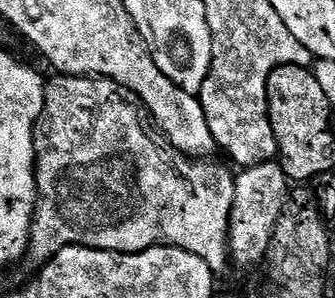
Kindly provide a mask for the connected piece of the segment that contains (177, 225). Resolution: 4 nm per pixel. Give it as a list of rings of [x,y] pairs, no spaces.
[[[70,74],[54,76],[46,82],[46,95],[44,96],[44,108],[42,115],[34,126],[34,179],[38,185],[38,202],[34,205],[34,223],[30,225],[29,257],[35,258],[38,264],[50,261],[56,252],[60,252],[66,246],[87,246],[93,250],[111,250],[121,254],[135,254],[144,252],[153,246],[171,246],[180,248],[184,252],[192,252],[192,256],[200,256],[204,264],[216,276],[222,276],[226,266],[231,261],[229,248],[229,224],[230,213],[233,208],[235,175],[230,174],[231,167],[217,166],[214,160],[195,160],[181,154],[173,144],[166,141],[161,130],[154,125],[146,105],[137,98],[128,88],[116,84],[110,78],[74,78]]]

